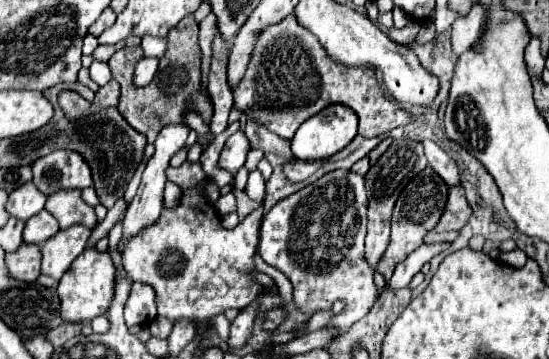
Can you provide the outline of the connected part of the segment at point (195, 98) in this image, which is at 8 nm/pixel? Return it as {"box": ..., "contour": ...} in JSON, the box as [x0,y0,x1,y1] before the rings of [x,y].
{"box":[107,16,213,144],"contour":[[[185,16],[185,20],[181,20],[175,28],[169,30],[169,36],[167,36],[169,46],[167,46],[165,56],[159,62],[159,72],[155,80],[147,84],[145,88],[137,88],[131,82],[135,64],[142,58],[140,46],[117,50],[107,62],[113,78],[121,84],[121,98],[117,104],[119,112],[137,132],[147,136],[149,144],[153,144],[153,140],[157,138],[157,132],[165,124],[182,122],[184,112],[186,115],[189,112],[197,112],[205,120],[205,124],[209,124],[213,118],[211,96],[201,86],[201,48],[197,44],[197,32],[199,32],[199,24],[195,22],[193,16]]]}

